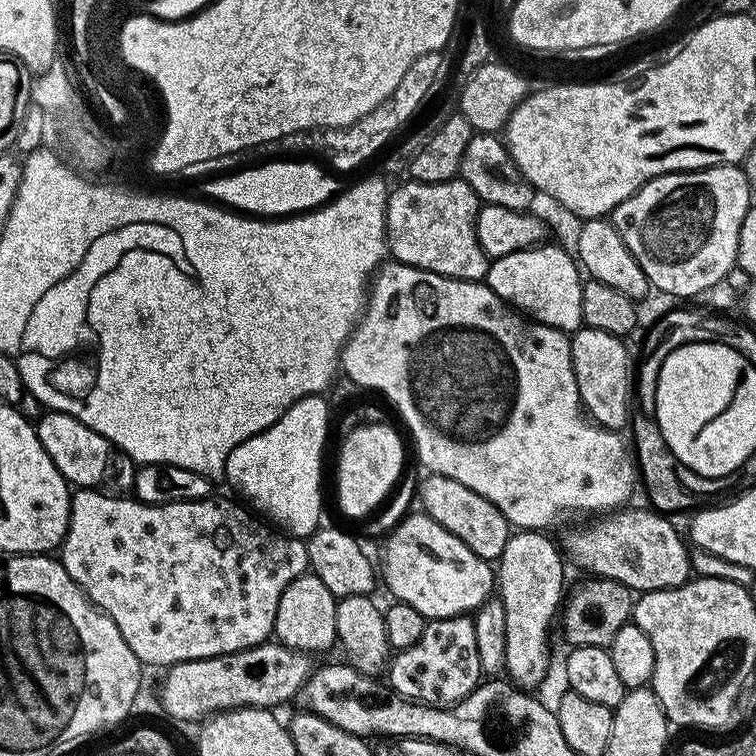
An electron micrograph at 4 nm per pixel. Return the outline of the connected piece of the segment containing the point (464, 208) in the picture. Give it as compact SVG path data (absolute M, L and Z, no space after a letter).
M459 178L437 184L414 179L409 179L407 183L400 184L397 188L395 185L388 193L384 235L391 259L455 280L483 281L488 275L490 257L484 253L476 237L476 215L481 210L482 201L474 194L474 190L470 190L468 183Z

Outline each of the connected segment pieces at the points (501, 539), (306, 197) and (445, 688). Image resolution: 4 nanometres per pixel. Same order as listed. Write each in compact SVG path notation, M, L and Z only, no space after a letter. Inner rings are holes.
M429 473L426 478L420 488L423 511L430 518L434 518L434 522L450 530L450 534L462 538L462 542L466 542L466 546L470 546L470 550L474 550L478 558L489 562L499 561L502 550L506 550L506 542L510 535L510 525L502 510L498 510L494 502L482 498L482 494L470 490L470 486L458 482L457 479L446 478L445 475L436 473Z
M272 158L272 168L260 168L260 172L244 172L244 176L228 176L228 180L216 180L216 184L204 184L204 198L256 218L295 216L335 200L342 188L342 184L335 180L337 177L311 159L300 159L304 158Z
M465 614L451 616L445 620L428 620L424 626L422 638L418 638L418 642L414 642L414 646L399 649L391 657L386 668L387 672L387 687L404 700L415 700L417 704L433 706L451 706L457 704L459 700L465 700L482 683L475 619L471 615Z

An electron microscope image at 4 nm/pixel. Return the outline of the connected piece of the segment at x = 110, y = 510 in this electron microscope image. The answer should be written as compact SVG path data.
M82 488L72 492L72 513L68 523L68 532L64 536L64 543L58 549L58 559L64 565L66 574L70 574L72 581L79 584L80 589L88 595L88 599L116 623L122 638L126 638L126 646L130 646L130 650L134 650L141 665L171 666L187 660L225 656L231 652L241 652L256 644L265 643L273 635L276 626L276 611L278 602L282 598L282 592L296 578L305 575L310 568L308 546L301 537L289 536L287 532L277 530L271 523L253 515L243 503L235 504L232 500L209 498L194 502L143 504L142 501L135 498L119 500L116 496L107 496L106 493L100 491L104 490Z

